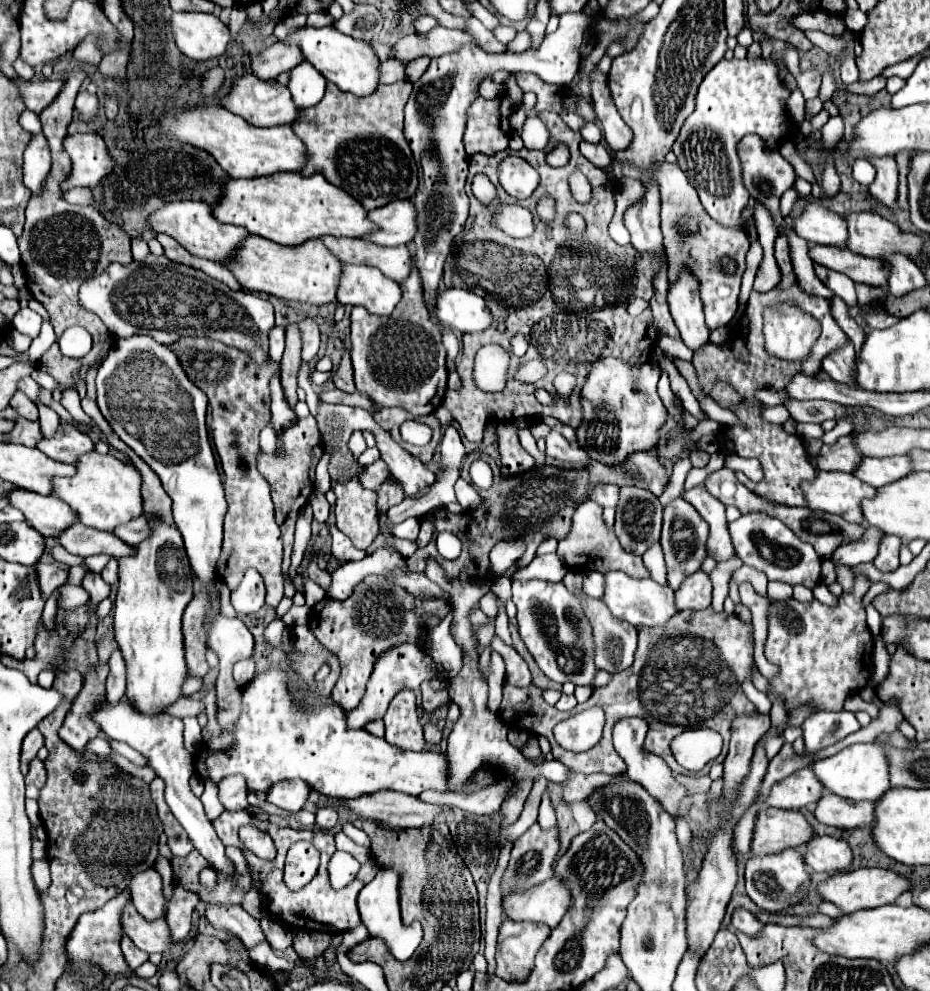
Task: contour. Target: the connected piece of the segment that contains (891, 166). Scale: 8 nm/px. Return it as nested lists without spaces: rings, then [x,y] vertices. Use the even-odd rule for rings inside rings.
[[[883,157],[881,161],[871,161],[877,169],[877,177],[869,187],[873,199],[883,203],[889,211],[897,205],[897,161]]]

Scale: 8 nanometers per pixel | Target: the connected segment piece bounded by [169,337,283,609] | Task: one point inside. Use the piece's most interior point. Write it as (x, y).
(238, 390)

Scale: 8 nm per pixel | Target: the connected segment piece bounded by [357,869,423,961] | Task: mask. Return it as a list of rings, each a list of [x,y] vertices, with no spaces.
[[[379,869],[377,877],[361,889],[357,903],[359,903],[361,921],[369,929],[369,935],[385,939],[385,943],[389,945],[389,951],[393,953],[393,957],[397,961],[407,961],[415,953],[415,949],[419,947],[423,931],[421,931],[421,925],[417,925],[417,923],[409,925],[409,927],[405,927],[401,923],[399,881],[401,881],[401,877],[399,877],[399,873],[395,869]]]

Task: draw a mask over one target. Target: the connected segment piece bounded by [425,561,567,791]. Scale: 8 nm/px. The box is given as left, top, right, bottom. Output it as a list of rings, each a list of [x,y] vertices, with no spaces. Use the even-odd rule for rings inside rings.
[[[429,561],[425,575],[435,581],[443,591],[449,593],[451,597],[451,605],[453,605],[453,637],[457,641],[457,645],[463,649],[463,669],[459,671],[459,675],[455,679],[451,679],[449,685],[449,695],[451,701],[455,701],[461,709],[461,717],[455,723],[451,735],[449,735],[449,745],[447,745],[447,781],[449,787],[455,791],[461,783],[465,783],[469,779],[471,773],[475,773],[477,767],[481,767],[483,763],[493,763],[499,765],[503,769],[503,773],[515,781],[521,779],[531,779],[535,781],[539,775],[543,775],[547,781],[553,783],[563,783],[567,779],[567,767],[561,761],[543,761],[541,765],[535,765],[533,761],[529,761],[519,749],[515,749],[509,741],[507,741],[507,725],[499,719],[497,713],[491,713],[487,709],[487,683],[481,679],[479,669],[477,669],[477,645],[471,639],[473,635],[473,627],[469,623],[469,611],[479,607],[479,599],[489,591],[489,581],[461,581],[461,579],[449,579],[445,577],[445,573],[441,573],[441,567],[435,561]]]

